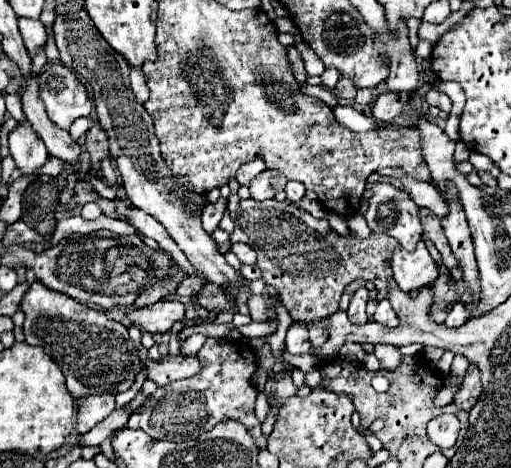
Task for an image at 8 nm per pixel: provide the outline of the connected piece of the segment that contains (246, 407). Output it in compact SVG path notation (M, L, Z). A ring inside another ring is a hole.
M207 338L197 356L203 360L203 372L157 388L149 400L131 414L127 426L141 428L159 440L189 440L199 432L211 430L215 422L223 418L235 418L241 420L251 434L255 434L259 448L265 448L267 436L261 432L261 422L255 416L257 390L251 384L251 376L257 370L257 362L251 348L239 342L227 342L227 338Z

